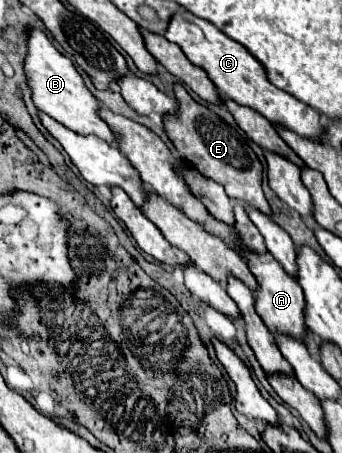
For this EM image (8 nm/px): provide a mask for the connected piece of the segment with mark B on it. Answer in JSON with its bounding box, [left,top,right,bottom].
[25,30,117,144]

